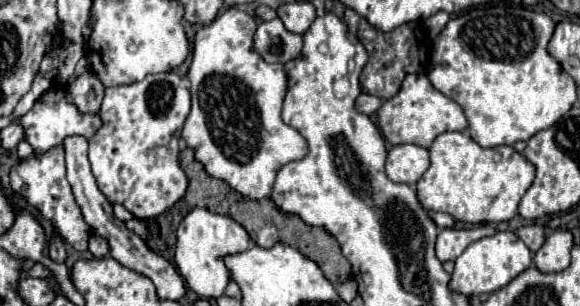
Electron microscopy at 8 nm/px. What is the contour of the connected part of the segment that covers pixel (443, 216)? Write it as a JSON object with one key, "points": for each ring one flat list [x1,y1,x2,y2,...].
{"points":[[426,211,428,213,428,217,432,217,432,221,440,227,440,229,444,229,444,227,454,227,454,217,452,215,448,215,448,213,436,213,436,211]]}

